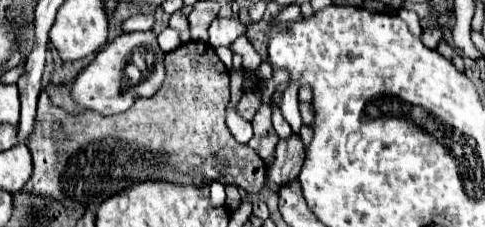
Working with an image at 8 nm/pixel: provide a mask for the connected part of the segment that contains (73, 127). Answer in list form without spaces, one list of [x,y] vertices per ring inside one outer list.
[[[189,42],[165,54],[165,80],[161,88],[151,98],[137,100],[129,112],[117,116],[101,116],[95,112],[73,116],[63,112],[59,106],[53,106],[47,92],[41,92],[37,108],[37,132],[33,132],[33,140],[29,140],[33,176],[25,184],[25,190],[33,196],[61,202],[65,208],[87,208],[91,202],[99,206],[109,196],[141,180],[157,178],[195,186],[221,180],[223,184],[237,184],[249,194],[259,192],[266,184],[265,163],[251,146],[239,144],[231,136],[225,124],[227,102],[229,70],[219,60],[215,50],[203,42]]]

